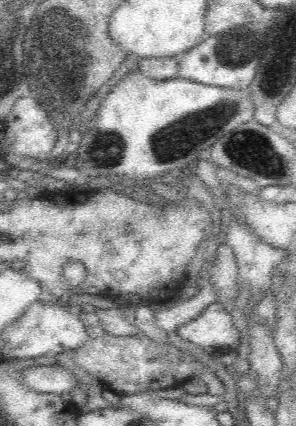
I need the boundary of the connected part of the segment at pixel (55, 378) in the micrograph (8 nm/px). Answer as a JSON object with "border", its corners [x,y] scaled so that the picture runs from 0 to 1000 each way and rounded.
{"border":[[[132,857],[78,871],[78,899],[132,923],[226,923],[253,904],[274,904],[247,880],[247,866],[186,857]]]}

